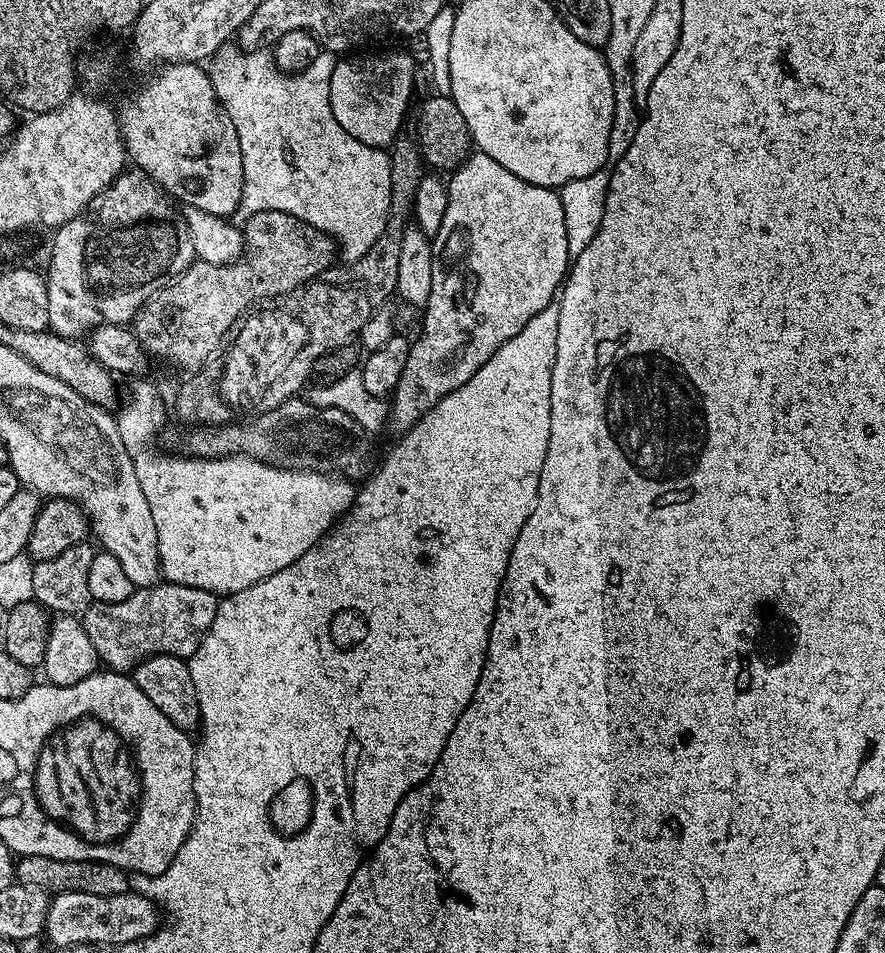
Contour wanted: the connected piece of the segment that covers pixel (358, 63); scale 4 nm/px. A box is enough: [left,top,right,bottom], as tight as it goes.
[330,52,416,149]

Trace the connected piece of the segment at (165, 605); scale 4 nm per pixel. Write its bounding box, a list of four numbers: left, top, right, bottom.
[82,582,217,674]

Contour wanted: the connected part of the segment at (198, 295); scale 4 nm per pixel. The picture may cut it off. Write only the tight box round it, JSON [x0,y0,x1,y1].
[149,212,338,308]

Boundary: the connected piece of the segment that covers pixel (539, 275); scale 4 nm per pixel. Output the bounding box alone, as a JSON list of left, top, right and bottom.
[386,151,570,434]

